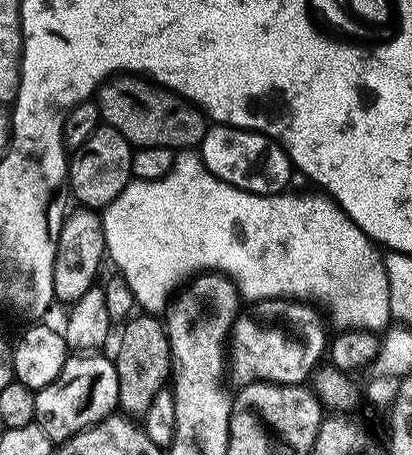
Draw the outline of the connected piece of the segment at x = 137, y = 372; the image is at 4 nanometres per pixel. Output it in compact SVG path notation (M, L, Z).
M137 314L124 321L121 332L121 345L117 348L115 363L119 374L120 411L129 418L144 417L145 411L155 402L161 388L170 383L173 371L173 355L169 349L169 333L156 315Z

